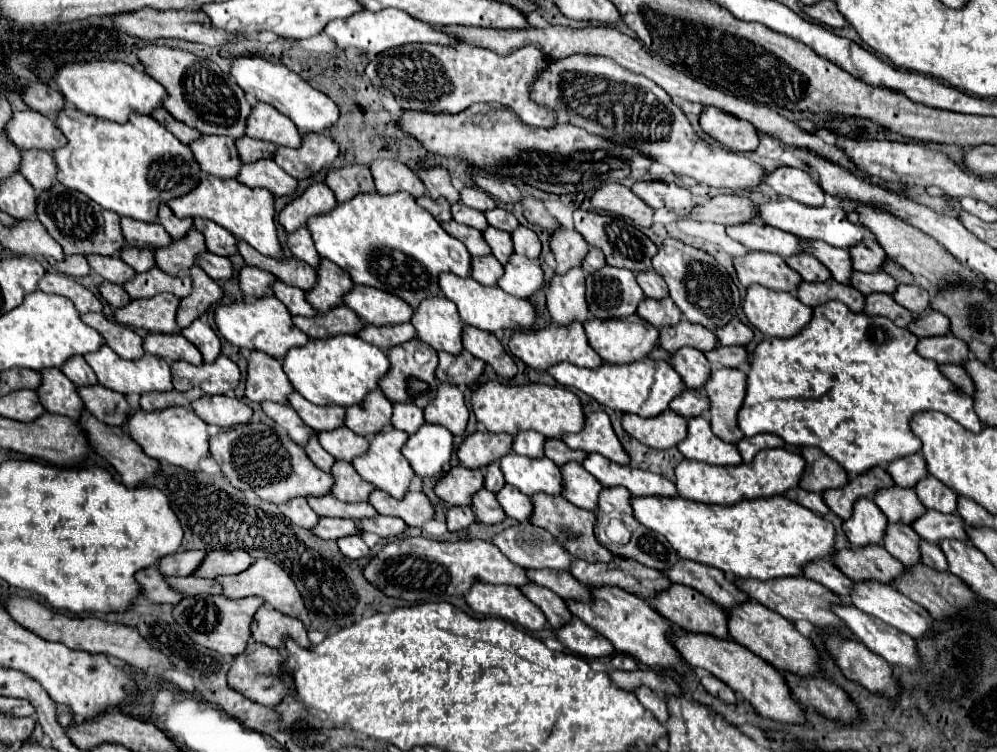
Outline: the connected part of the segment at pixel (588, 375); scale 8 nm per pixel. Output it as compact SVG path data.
M645 359L645 361L637 361L633 365L609 365L603 363L599 369L583 369L571 363L557 363L549 369L549 375L565 385L565 387L575 387L579 391L583 391L585 395L593 397L597 403L601 403L603 407L609 407L613 411L621 411L621 413L635 413L639 417L657 417L661 415L661 411L669 409L669 403L681 395L681 391L685 389L685 383L681 377L677 377L677 371L673 371L673 367L665 361L653 361L653 359Z

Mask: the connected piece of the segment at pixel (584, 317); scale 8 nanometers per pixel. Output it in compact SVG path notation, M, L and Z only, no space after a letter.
M579 267L571 269L567 275L555 275L545 295L553 323L569 327L575 321L585 323L591 319L585 299L585 275Z

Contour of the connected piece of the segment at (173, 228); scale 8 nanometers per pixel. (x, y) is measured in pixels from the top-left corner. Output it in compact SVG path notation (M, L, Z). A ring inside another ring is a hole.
M161 205L159 207L159 223L165 227L165 231L177 241L181 239L181 235L187 235L189 229L193 227L193 219L191 217L175 217L173 211L167 207L167 205Z

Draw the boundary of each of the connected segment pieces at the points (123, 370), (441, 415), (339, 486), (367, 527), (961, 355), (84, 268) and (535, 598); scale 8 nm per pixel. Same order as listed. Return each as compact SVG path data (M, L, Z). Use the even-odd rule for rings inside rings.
M103 345L99 351L85 355L85 361L89 363L89 367L95 371L99 383L107 389L119 391L119 393L149 393L149 391L173 391L173 381L171 381L171 367L165 359L153 357L149 353L145 353L145 357L137 359L137 361L125 361L121 359L113 349L109 349L107 345Z
M441 383L437 397L425 407L425 421L449 429L453 435L463 435L469 421L469 411L463 393L449 383Z
M335 461L331 471L335 485L331 495L343 503L363 503L369 501L369 493L375 489L371 483L363 481L351 463Z
M377 517L377 519L361 519L357 521L363 531L377 533L379 537L401 537L407 525L397 517Z
M941 335L941 337L925 337L919 339L917 351L925 359L933 359L939 365L951 363L951 365L963 365L971 351L969 345L953 335Z
M71 255L71 257L65 257L65 261L57 261L53 263L53 269L59 271L59 273L65 273L69 277L87 277L91 273L91 267L87 263L87 259L83 255Z
M529 583L527 587L521 587L521 591L525 593L525 597L529 601L533 601L545 613L545 617L553 629L559 629L573 619L573 613L569 611L565 599L561 599L559 595L555 595L547 587Z

